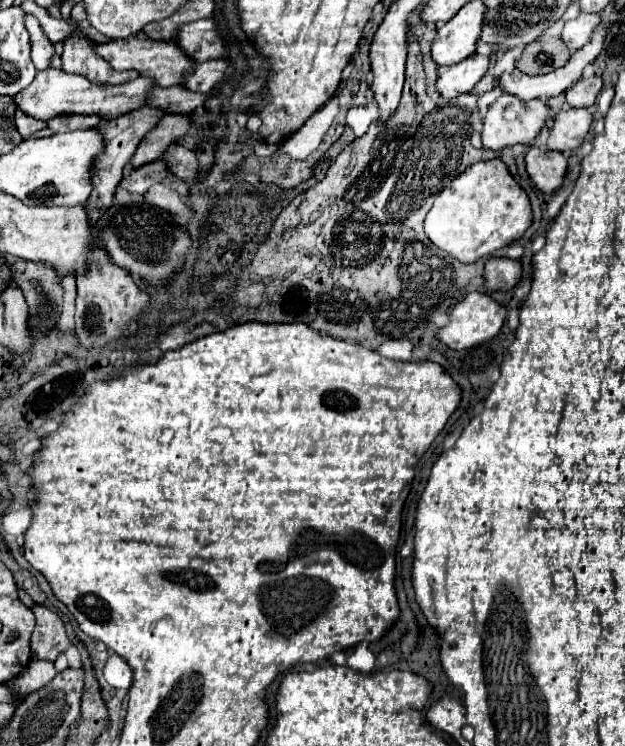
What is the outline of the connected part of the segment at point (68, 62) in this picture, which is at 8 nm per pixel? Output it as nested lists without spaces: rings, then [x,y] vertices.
[[[69,18],[69,24],[73,28],[73,36],[63,42],[63,70],[69,74],[81,74],[89,78],[95,84],[123,84],[133,78],[137,78],[137,72],[125,70],[119,72],[107,64],[97,52],[95,42],[89,40],[75,18]]]

